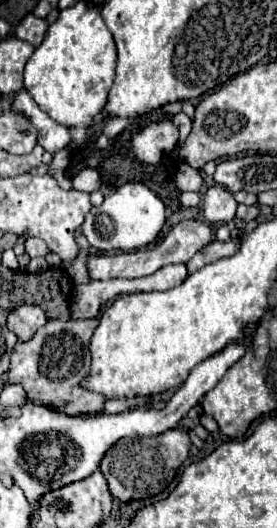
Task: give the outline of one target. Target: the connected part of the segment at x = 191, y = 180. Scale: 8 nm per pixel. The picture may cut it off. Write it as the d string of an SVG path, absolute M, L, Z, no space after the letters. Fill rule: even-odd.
M183 163L177 171L177 191L179 193L185 193L185 191L199 191L201 189L201 183L203 183L203 177L199 175L197 169L189 167L187 163Z

